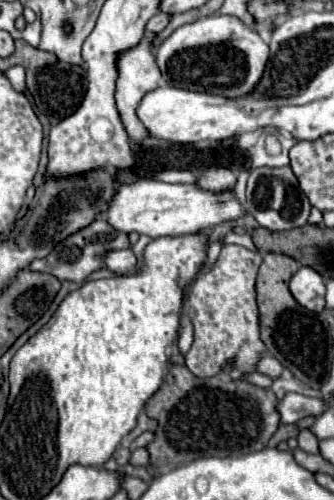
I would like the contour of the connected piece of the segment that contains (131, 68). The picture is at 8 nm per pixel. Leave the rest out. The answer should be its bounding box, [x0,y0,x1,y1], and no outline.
[117,34,161,144]

